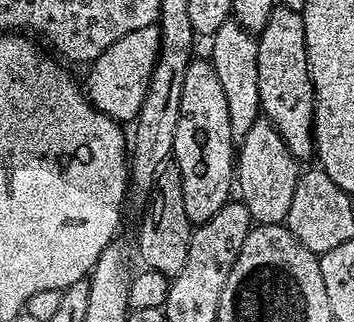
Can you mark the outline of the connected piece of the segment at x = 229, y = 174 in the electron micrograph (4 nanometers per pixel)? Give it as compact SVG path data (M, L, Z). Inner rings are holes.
M193 58L186 68L186 78L183 80L182 97L179 103L179 126L175 126L172 159L176 163L183 182L183 206L187 209L187 218L190 224L196 226L207 222L211 218L215 218L215 214L219 214L222 206L230 203L231 196L229 196L229 191L232 193L235 188L235 139L231 132L231 114L227 114L227 97L223 94L223 85L219 82L219 78L215 78L215 70L208 59L202 58L202 60L198 60L198 58Z

